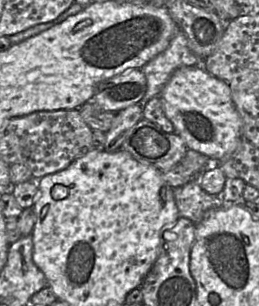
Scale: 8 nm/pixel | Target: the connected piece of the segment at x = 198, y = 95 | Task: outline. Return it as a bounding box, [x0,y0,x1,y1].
[160,65,242,163]

